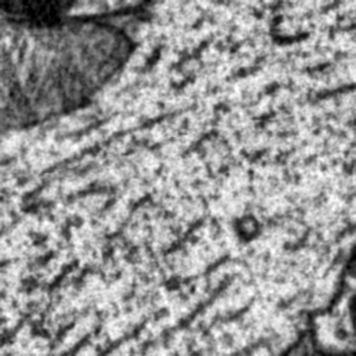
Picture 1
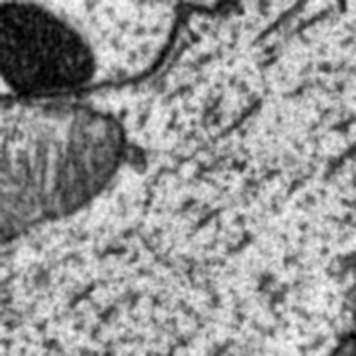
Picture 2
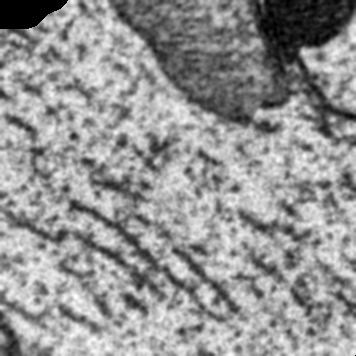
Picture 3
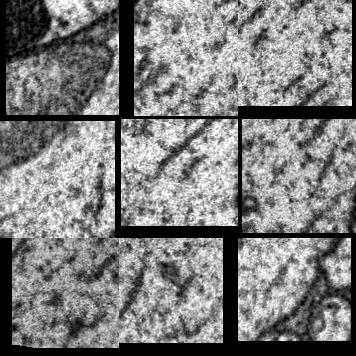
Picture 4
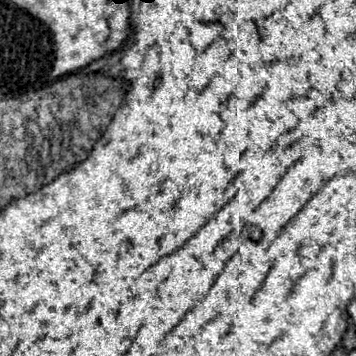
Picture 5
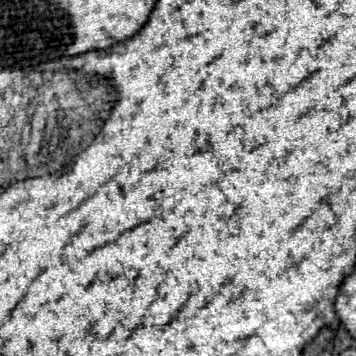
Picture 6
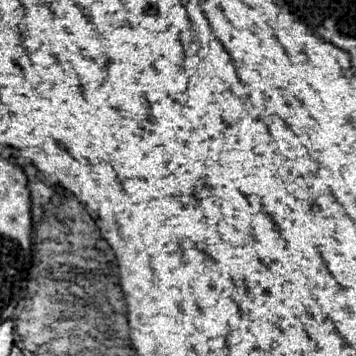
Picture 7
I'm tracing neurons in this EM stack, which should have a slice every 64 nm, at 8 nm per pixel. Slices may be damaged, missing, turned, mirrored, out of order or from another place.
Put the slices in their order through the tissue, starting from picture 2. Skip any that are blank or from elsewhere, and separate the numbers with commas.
2, 6, 3, 4, 1, 5, 7

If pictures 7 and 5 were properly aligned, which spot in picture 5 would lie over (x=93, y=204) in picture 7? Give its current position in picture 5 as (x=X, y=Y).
(x=121, y=121)

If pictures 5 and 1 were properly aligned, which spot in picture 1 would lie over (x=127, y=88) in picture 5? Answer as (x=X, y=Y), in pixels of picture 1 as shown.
(x=132, y=48)

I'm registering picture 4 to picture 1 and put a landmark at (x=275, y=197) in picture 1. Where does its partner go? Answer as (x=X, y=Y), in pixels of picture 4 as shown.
(x=266, y=169)

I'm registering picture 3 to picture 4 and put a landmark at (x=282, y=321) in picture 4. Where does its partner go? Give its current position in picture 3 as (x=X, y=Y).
(x=17, y=351)

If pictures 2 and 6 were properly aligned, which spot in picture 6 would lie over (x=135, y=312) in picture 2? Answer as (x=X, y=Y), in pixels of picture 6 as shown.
(x=106, y=303)

